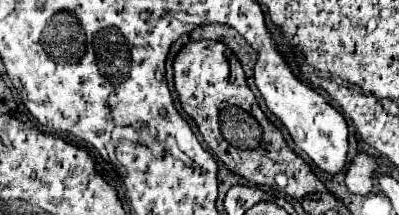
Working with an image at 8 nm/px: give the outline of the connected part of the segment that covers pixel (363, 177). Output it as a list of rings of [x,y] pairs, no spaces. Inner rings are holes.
[[[357,153],[345,171],[345,185],[351,193],[357,195],[369,195],[375,185],[375,173],[379,169],[379,163],[369,153]]]

